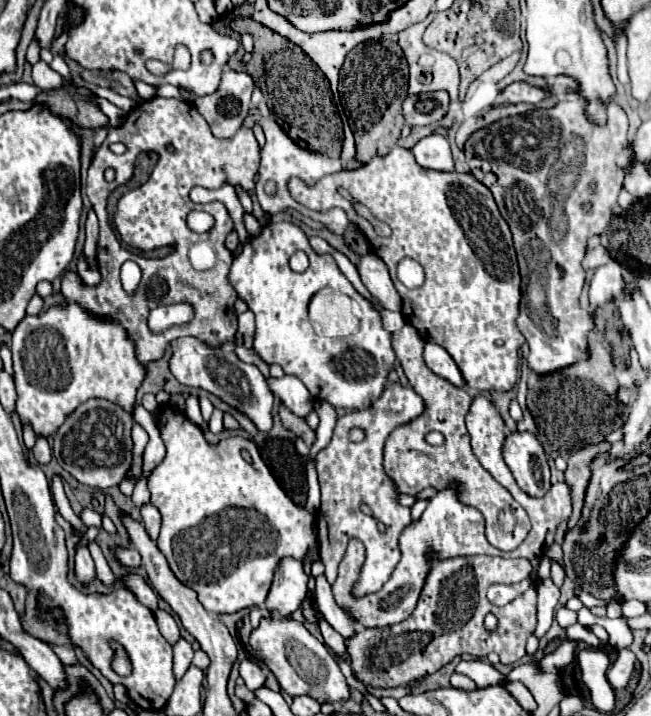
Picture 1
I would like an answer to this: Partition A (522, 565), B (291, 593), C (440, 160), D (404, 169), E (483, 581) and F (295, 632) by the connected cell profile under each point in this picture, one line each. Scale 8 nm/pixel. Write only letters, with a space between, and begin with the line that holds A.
A E
B
C
D
F

